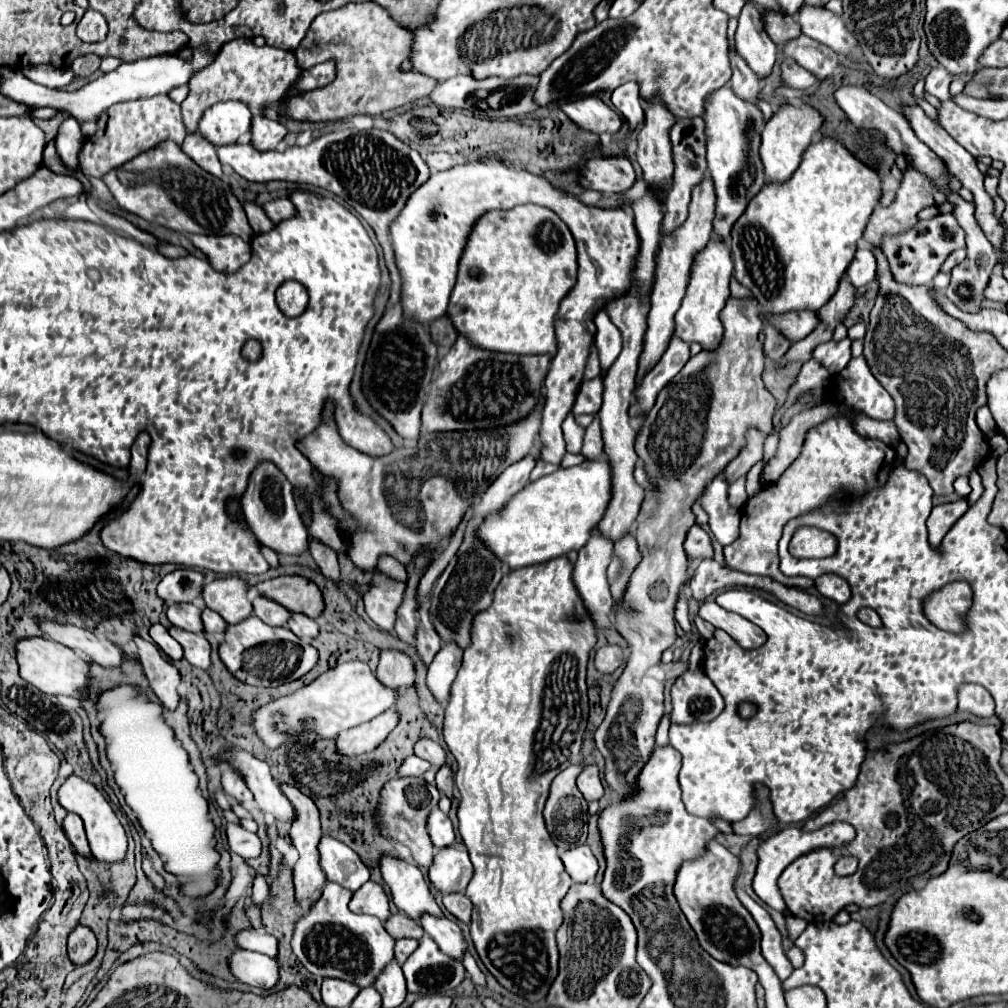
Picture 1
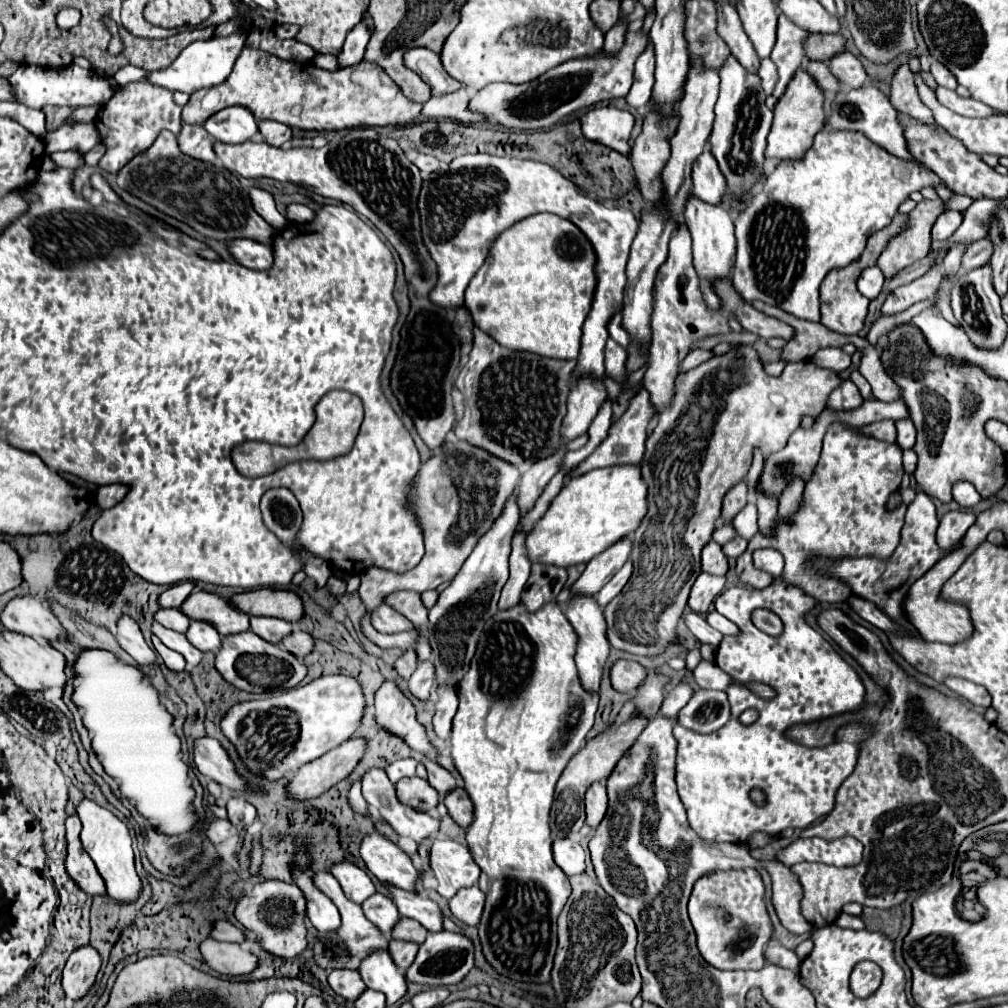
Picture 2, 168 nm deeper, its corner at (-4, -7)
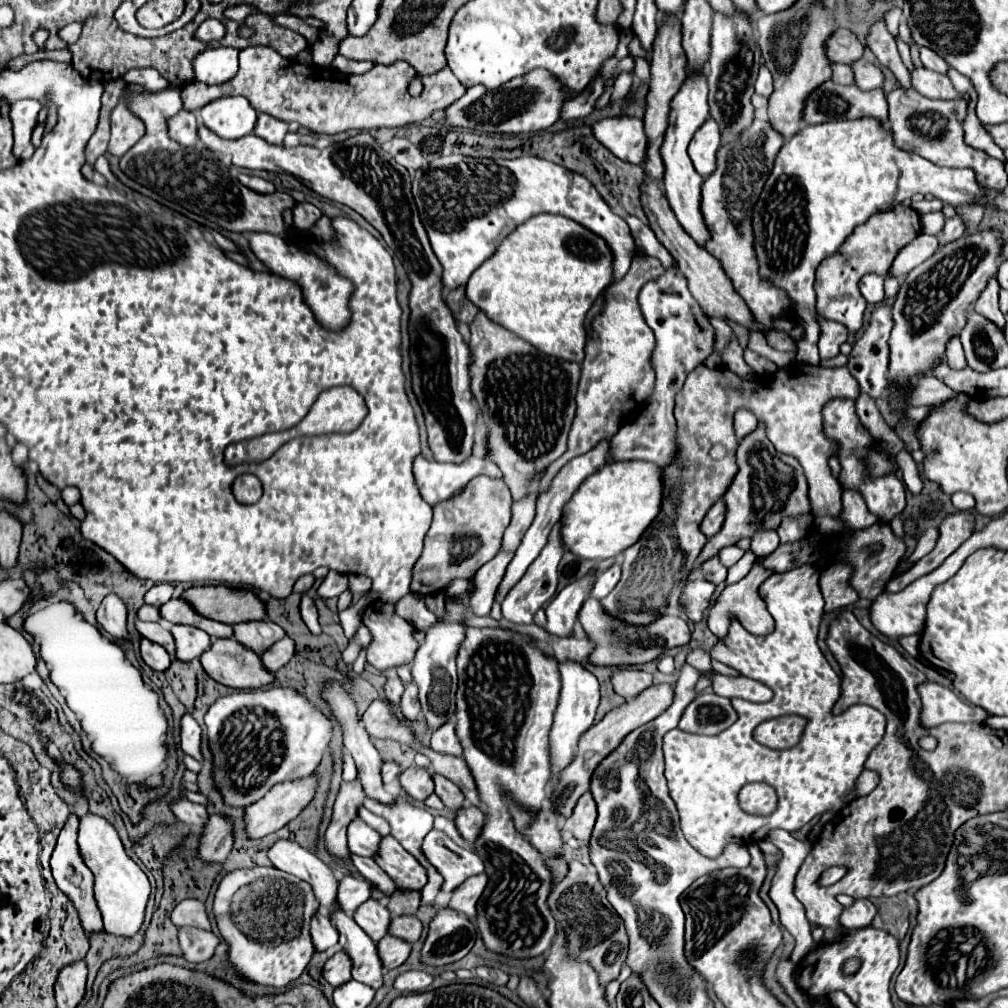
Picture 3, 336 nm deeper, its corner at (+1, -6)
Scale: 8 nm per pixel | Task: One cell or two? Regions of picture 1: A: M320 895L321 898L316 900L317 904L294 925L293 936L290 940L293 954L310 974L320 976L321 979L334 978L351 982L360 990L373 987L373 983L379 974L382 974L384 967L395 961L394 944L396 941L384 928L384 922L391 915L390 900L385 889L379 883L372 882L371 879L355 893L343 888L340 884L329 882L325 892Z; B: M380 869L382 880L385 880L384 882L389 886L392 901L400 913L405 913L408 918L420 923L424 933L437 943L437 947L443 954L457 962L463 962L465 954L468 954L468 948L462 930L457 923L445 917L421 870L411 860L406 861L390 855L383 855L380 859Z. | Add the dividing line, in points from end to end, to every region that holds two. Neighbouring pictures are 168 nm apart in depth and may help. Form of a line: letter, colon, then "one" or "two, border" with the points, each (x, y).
A: two, border (354, 893), (347, 906), (355, 913), (375, 915), (383, 922)
B: two, border (444, 917), (425, 914), (421, 918), (421, 923)

